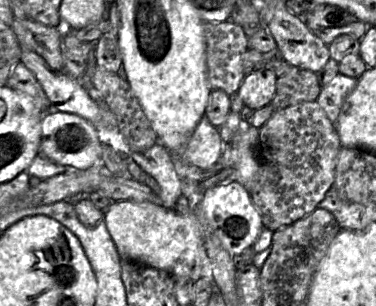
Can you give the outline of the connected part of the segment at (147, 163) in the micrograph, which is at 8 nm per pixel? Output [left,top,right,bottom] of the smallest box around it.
[130,142,182,208]

